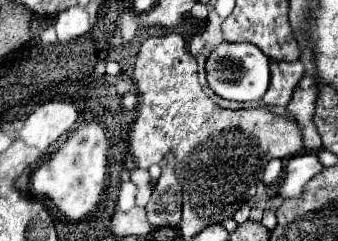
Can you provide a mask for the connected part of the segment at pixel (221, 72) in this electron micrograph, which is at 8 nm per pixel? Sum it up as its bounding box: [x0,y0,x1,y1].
[205,42,271,102]

